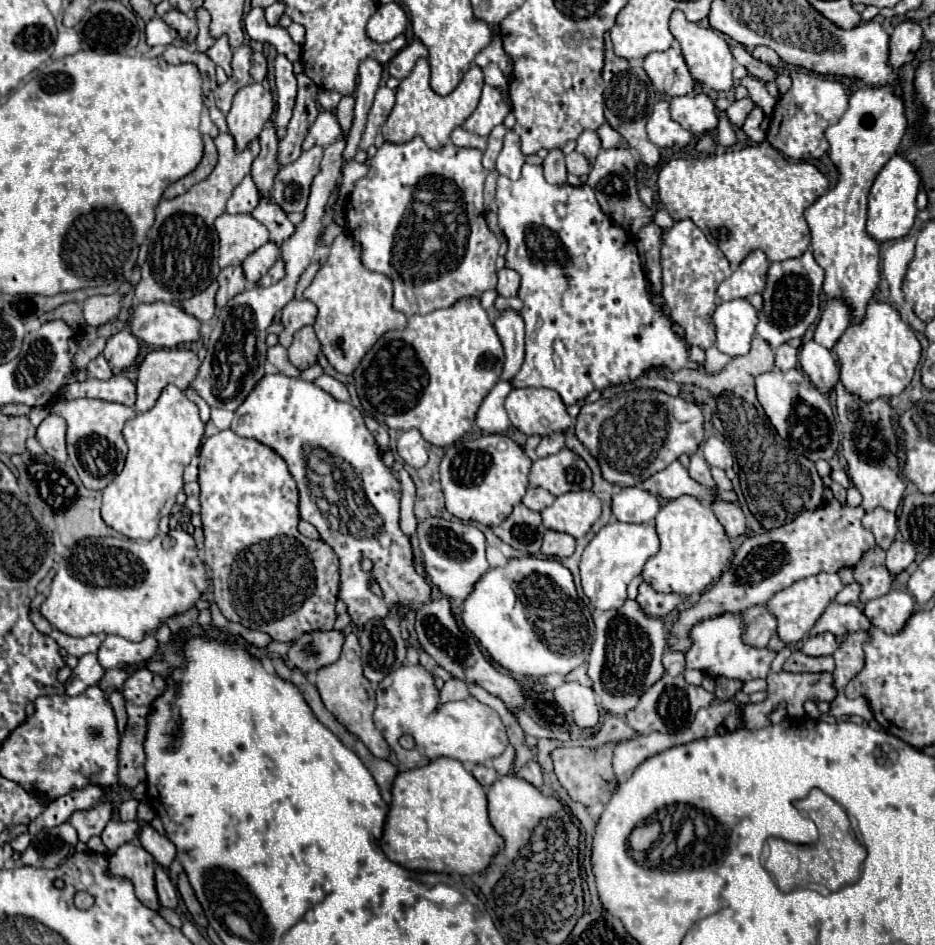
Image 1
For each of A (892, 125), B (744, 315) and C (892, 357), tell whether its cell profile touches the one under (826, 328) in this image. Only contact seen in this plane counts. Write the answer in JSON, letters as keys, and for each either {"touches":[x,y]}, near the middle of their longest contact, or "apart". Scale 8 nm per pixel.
{"A":{"touches":[847,302]},"B":"apart","C":{"touches":[841,335]}}

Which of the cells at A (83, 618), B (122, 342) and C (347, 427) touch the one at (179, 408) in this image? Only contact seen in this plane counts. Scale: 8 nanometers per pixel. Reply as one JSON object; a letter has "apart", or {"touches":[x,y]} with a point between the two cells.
{"A":{"touches":[136,539]},"B":"apart","C":"apart"}

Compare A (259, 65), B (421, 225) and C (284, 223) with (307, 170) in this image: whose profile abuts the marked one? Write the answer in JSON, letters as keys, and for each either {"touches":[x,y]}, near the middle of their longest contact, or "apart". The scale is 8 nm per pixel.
{"A":"apart","B":"apart","C":{"touches":[278,204]}}

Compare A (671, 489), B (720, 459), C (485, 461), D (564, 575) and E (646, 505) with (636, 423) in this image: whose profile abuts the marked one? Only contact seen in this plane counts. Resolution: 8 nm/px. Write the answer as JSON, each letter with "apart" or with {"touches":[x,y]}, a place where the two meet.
{"A":{"touches":[658,472]},"B":{"touches":[702,443]},"C":"apart","D":"apart","E":{"touches":[630,486]}}

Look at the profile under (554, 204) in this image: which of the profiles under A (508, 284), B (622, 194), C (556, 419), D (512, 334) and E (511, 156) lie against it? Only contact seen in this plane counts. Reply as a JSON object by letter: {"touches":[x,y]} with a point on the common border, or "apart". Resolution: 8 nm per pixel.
{"A":{"touches":[519,276]},"B":{"touches":[607,214]},"C":{"touches":[544,387]},"D":{"touches":[524,345]},"E":{"touches":[512,178]}}

